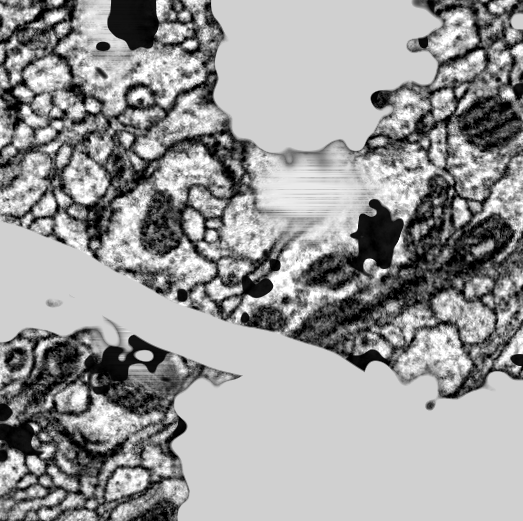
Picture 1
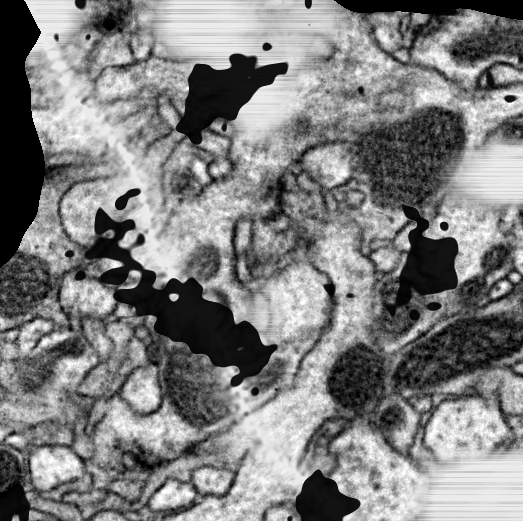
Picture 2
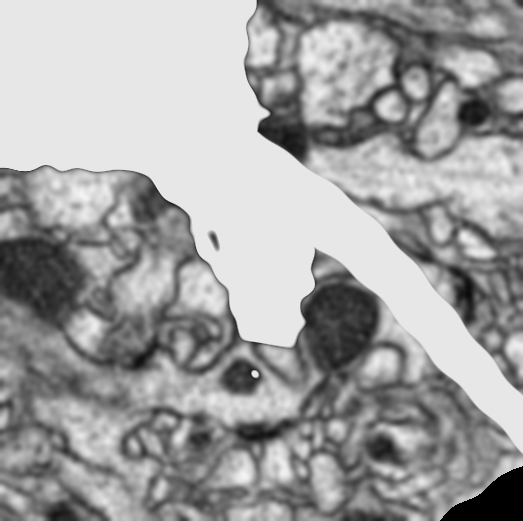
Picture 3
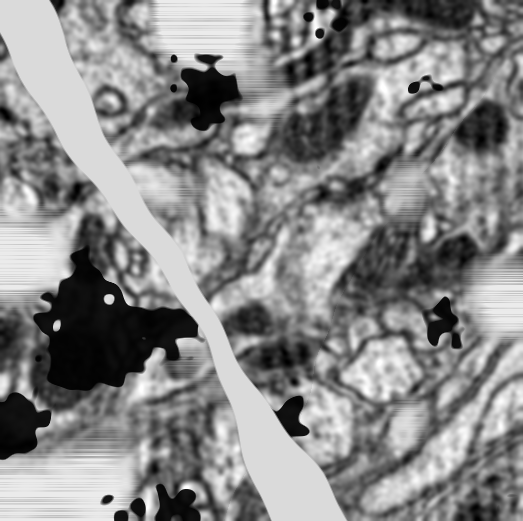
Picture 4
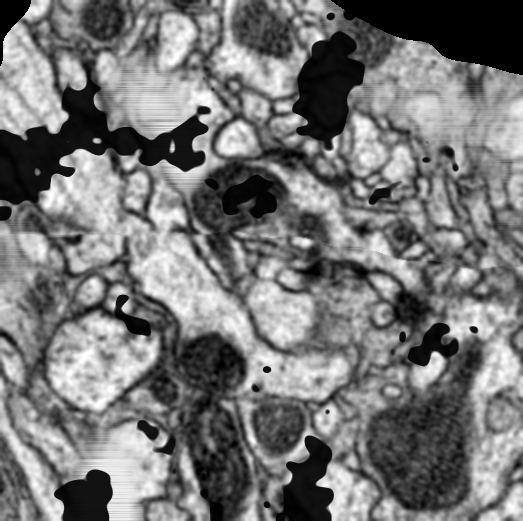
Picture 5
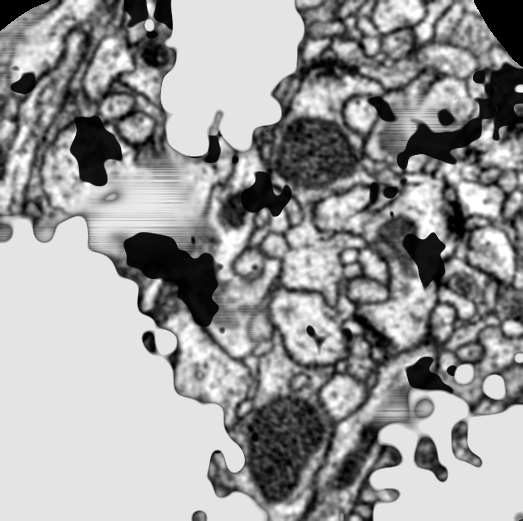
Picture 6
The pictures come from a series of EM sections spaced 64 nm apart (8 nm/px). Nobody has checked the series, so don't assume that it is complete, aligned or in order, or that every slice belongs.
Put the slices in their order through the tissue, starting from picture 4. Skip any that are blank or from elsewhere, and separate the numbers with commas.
4, 1, 6, 3, 2, 5

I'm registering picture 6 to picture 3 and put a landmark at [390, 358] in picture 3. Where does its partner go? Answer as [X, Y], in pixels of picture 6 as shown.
[355, 108]

